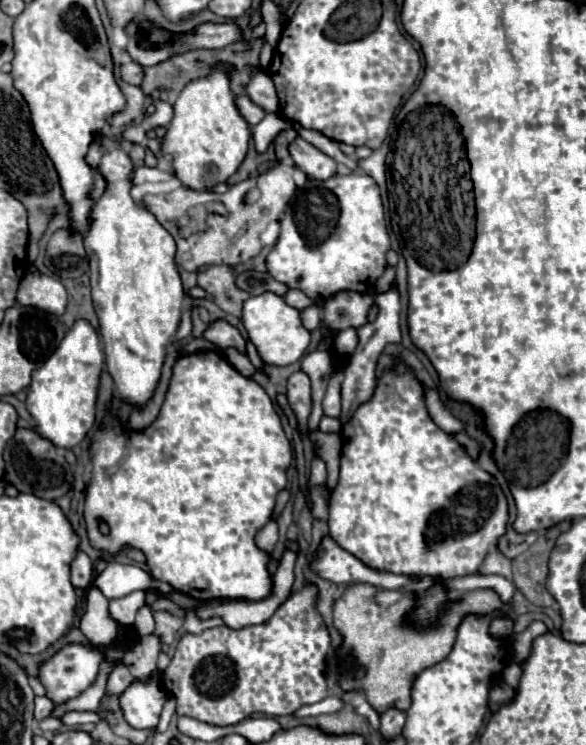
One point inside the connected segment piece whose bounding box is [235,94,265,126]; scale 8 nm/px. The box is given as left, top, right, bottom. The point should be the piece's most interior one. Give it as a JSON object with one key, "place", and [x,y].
{"place":[253,114]}

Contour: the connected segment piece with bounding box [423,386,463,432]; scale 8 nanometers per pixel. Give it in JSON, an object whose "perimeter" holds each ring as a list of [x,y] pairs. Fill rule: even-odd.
{"perimeter":[[[423,386],[423,392],[425,392],[425,406],[427,406],[427,412],[431,416],[431,420],[445,432],[459,432],[463,430],[463,424],[451,416],[451,412],[443,406],[439,394],[433,390],[433,388],[427,388]]]}

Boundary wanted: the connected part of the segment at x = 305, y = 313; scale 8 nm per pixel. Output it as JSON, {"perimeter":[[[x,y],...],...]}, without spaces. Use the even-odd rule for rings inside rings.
{"perimeter":[[[311,304],[309,308],[301,310],[301,322],[303,322],[303,326],[305,326],[305,328],[315,330],[315,328],[319,326],[319,322],[321,322],[321,312],[319,312],[319,306],[317,306],[317,304]]]}

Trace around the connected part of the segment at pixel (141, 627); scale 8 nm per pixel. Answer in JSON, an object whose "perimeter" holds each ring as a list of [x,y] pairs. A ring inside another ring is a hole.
{"perimeter":[[[145,604],[136,614],[134,629],[138,636],[147,636],[153,633],[154,627],[153,611]]]}

